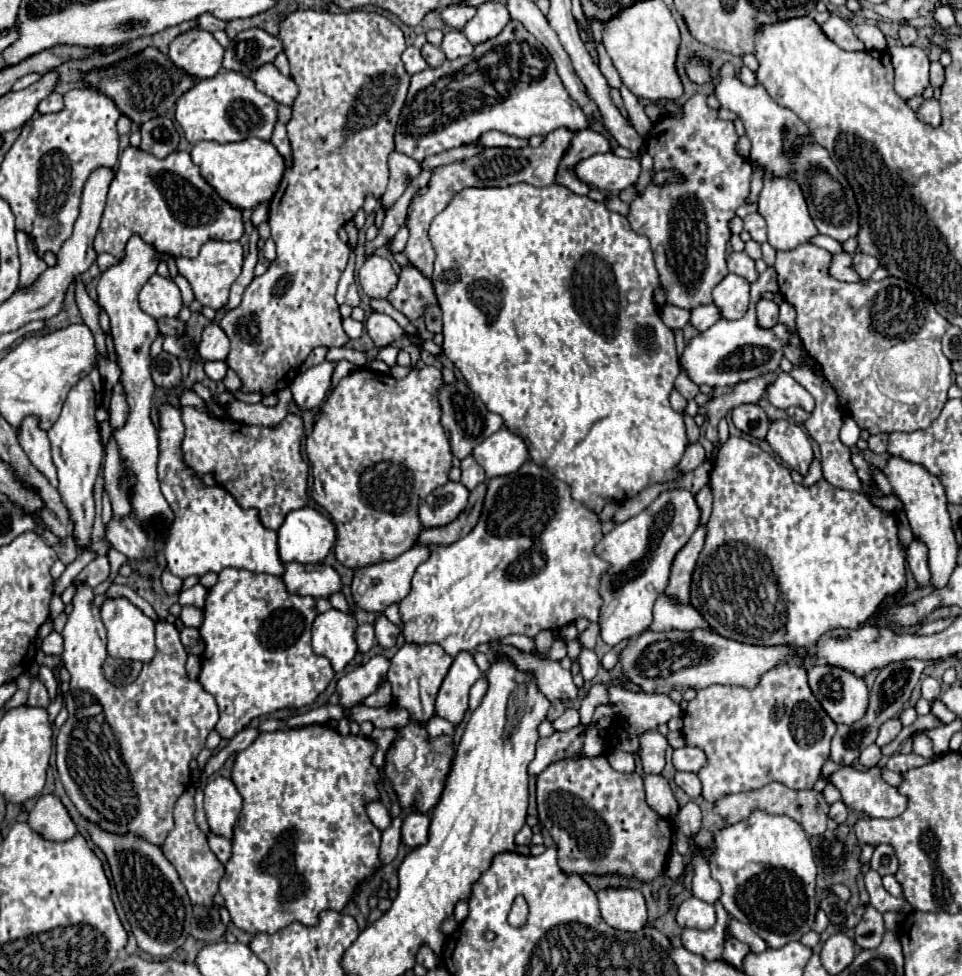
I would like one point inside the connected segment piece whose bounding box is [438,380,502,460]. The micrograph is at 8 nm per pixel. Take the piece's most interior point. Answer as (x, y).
(466, 421)

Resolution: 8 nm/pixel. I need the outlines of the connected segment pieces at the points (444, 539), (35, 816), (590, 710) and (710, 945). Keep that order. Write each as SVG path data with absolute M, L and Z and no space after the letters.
M486 484L476 486L470 492L468 508L454 522L440 526L440 528L422 530L416 544L418 546L434 546L434 544L448 546L448 544L454 544L456 540L464 538L472 530L472 526L476 526L476 522L480 518L480 510L482 510L482 502L484 502L484 490L486 490Z
M54 794L38 798L38 802L30 812L28 824L42 838L54 840L54 842L70 840L76 834L76 826L72 818L68 816L60 798L56 798Z
M594 684L586 698L582 700L582 706L580 706L580 724L586 726L592 722L592 714L594 714L594 708L598 704L608 704L608 688L604 684Z
M716 902L716 924L712 930L700 932L694 928L684 928L680 934L682 946L694 954L704 956L706 960L720 960L724 950L724 930L730 914L724 910L720 902Z

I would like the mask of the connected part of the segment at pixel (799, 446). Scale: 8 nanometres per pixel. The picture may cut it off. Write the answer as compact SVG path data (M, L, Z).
M788 420L772 422L766 440L772 446L772 450L792 470L798 470L802 476L808 474L814 454L812 454L812 444L808 442L808 434L804 434L804 428L796 426L794 422L788 422Z

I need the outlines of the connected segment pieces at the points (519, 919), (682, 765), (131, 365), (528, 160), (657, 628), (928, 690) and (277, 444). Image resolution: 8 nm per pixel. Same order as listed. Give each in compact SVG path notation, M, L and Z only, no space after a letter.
M516 896L514 904L512 904L512 910L510 910L510 916L508 916L508 922L514 928L520 928L520 926L526 924L526 916L528 916L528 904L526 904L526 900L524 900L524 896Z
M678 748L672 754L672 764L680 772L698 772L704 766L704 752L700 748Z
M132 236L126 246L126 256L116 266L108 268L98 282L98 304L108 312L110 316L110 336L114 340L116 350L116 362L120 368L120 382L126 394L128 402L128 418L126 424L118 430L114 430L114 440L118 444L120 452L120 464L122 470L128 476L134 476L136 482L132 484L128 498L130 498L130 516L136 518L136 522L142 526L142 530L156 542L162 544L164 530L172 522L172 510L166 502L166 498L160 492L158 482L158 430L154 428L150 420L150 406L154 396L154 382L150 378L150 346L154 338L158 336L158 326L152 316L148 316L138 306L138 294L142 286L148 282L152 274L156 274L156 250L148 246L144 240Z
M554 130L544 138L544 142L538 148L484 148L476 156L466 158L462 162L452 162L446 166L438 166L432 170L432 176L428 180L428 190L422 196L416 196L410 206L408 206L408 216L406 216L406 226L408 226L408 244L404 248L406 258L426 276L432 278L432 266L434 266L434 250L432 242L428 238L428 226L432 218L448 206L452 196L464 188L492 188L492 186L510 186L518 182L528 182L532 186L550 186L556 176L556 168L560 164L560 158L564 156L568 144L572 140L572 134L568 130Z
M662 594L654 606L654 622L650 630L654 632L668 632L668 630L708 630L712 632L710 624L702 618L702 614L692 604L680 604L674 598Z
M926 678L922 682L922 698L926 698L928 702L934 702L936 698L940 698L940 682L934 678Z
M192 406L181 407L186 428L180 444L182 460L196 476L212 474L216 484L234 496L242 508L256 508L260 520L270 530L278 530L288 512L308 504L306 482L308 464L302 466L300 440L304 420L298 414L288 414L276 426L248 426L234 420L218 420Z

